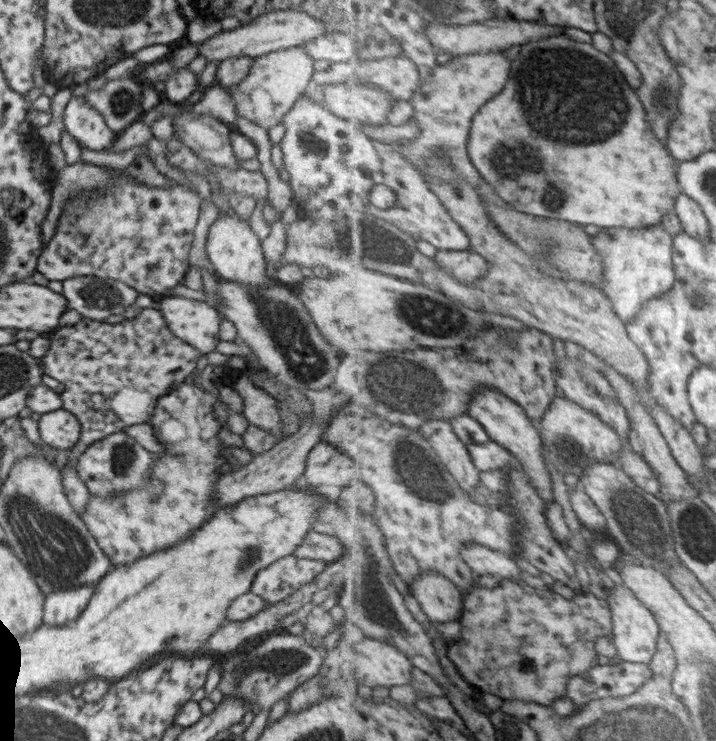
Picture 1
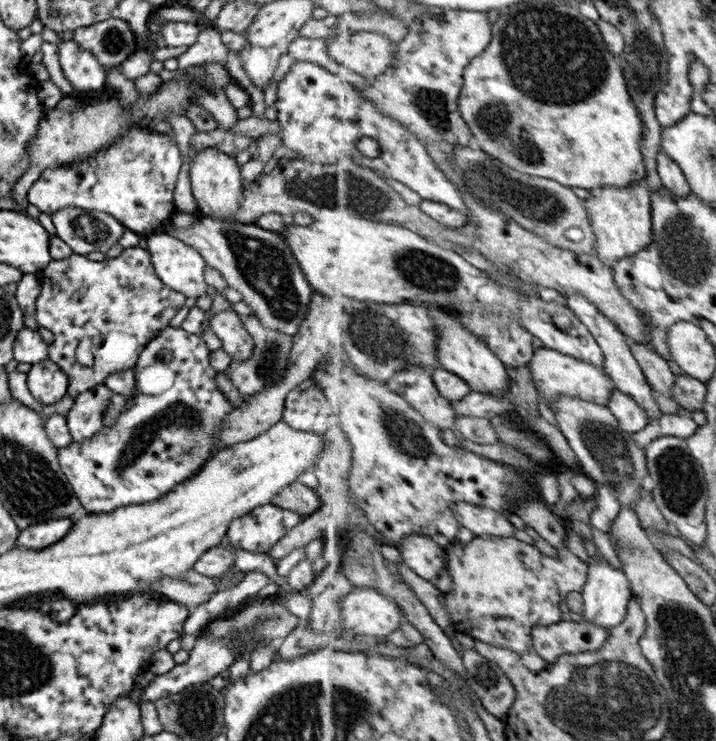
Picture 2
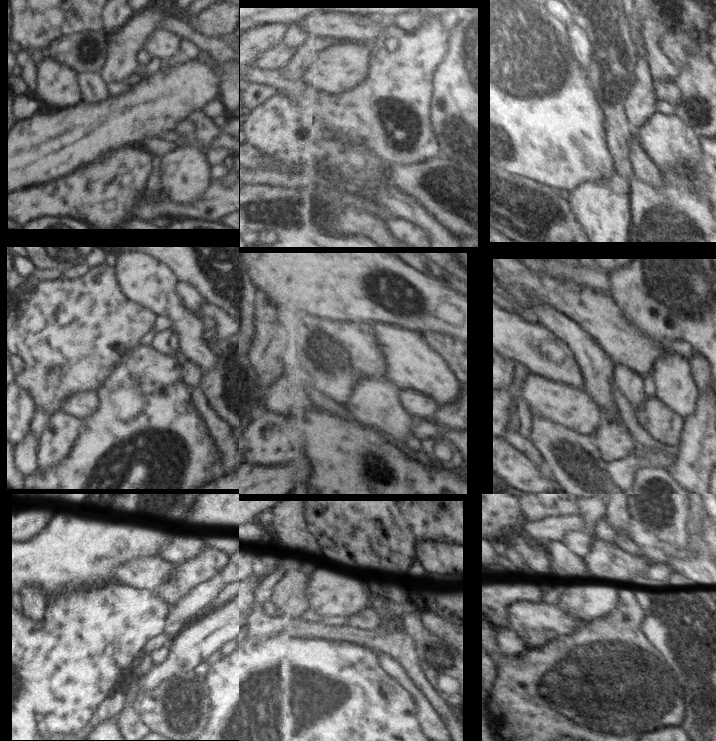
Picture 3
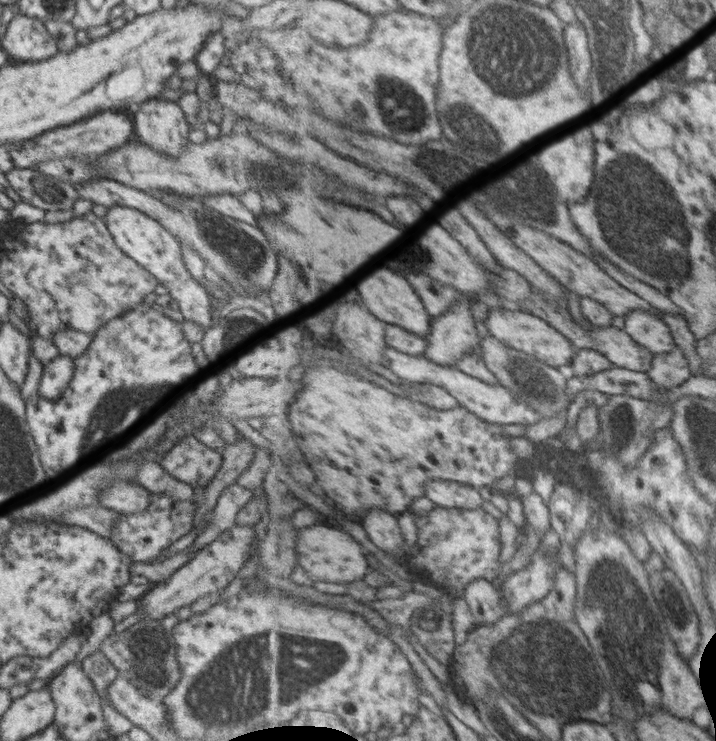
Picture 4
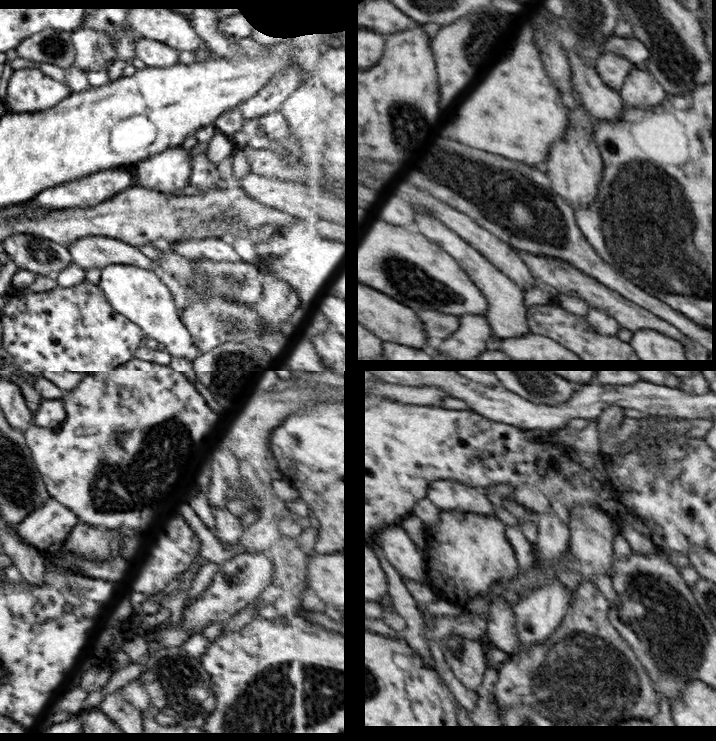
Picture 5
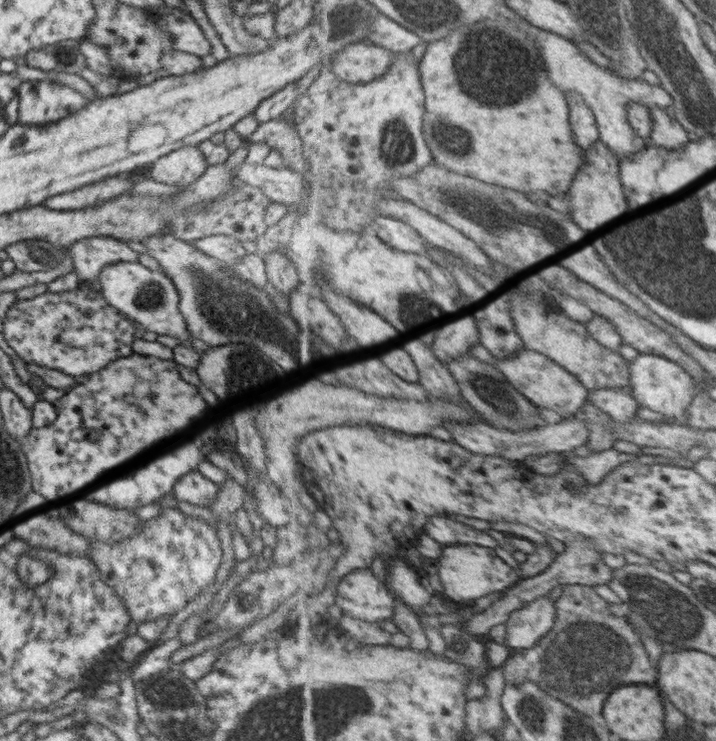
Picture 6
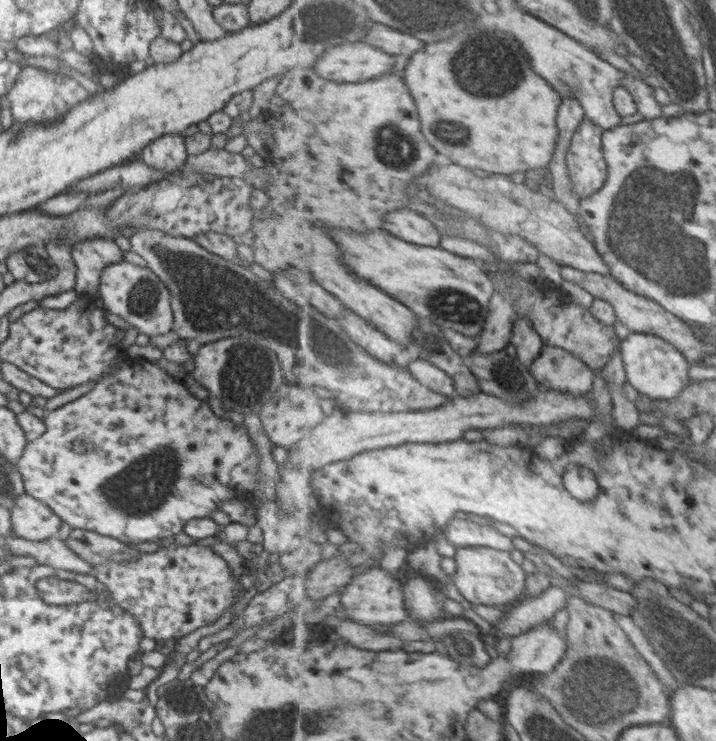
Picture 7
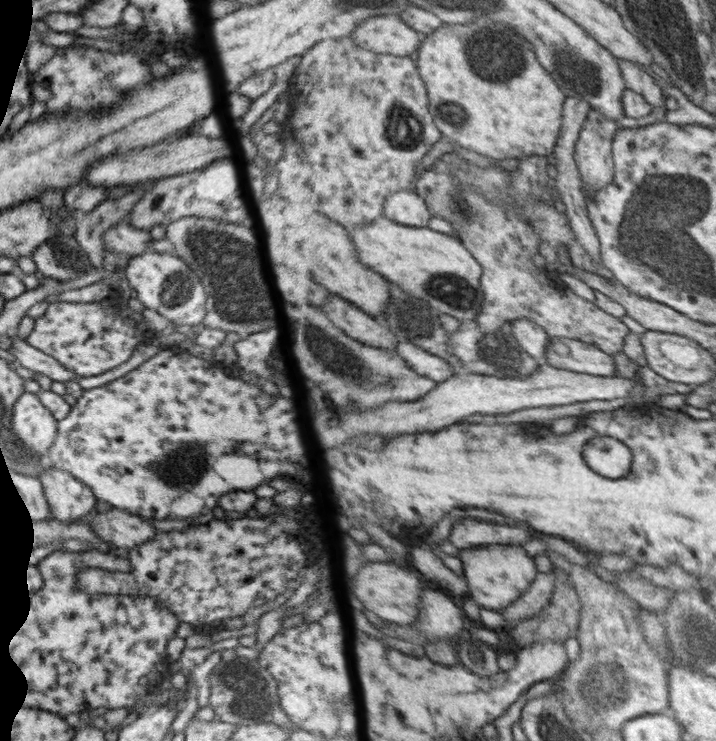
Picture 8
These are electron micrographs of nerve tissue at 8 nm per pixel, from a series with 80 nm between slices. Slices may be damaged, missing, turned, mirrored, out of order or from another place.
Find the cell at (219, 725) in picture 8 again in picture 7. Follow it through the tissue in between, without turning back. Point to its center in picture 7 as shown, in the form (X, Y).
(136, 719)

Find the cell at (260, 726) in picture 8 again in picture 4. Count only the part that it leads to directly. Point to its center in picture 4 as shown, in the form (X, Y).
(148, 714)

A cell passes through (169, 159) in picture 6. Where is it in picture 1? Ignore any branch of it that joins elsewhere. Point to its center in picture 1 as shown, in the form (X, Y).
(237, 256)

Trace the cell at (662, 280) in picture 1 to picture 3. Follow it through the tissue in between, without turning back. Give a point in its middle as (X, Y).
(605, 211)

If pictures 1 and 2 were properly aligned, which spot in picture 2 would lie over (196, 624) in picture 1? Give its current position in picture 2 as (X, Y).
(172, 572)

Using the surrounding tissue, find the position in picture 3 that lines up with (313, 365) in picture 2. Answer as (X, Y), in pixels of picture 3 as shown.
(272, 395)

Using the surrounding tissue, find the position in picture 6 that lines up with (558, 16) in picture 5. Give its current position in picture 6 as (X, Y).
(588, 61)

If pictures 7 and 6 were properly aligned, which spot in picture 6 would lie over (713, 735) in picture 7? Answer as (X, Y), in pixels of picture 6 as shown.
(698, 688)

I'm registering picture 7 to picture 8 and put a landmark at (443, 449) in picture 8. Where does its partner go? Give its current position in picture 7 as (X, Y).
(449, 460)

